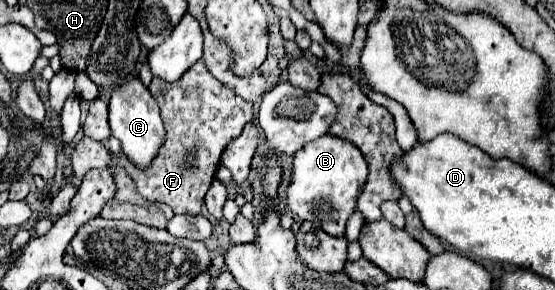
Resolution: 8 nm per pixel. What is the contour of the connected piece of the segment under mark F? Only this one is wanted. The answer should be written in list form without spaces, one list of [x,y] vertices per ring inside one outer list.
[[[203,60],[193,64],[177,82],[167,84],[159,78],[153,78],[149,92],[161,108],[161,118],[167,130],[161,154],[157,154],[149,170],[141,172],[133,170],[133,166],[125,162],[123,154],[113,156],[113,162],[123,164],[143,198],[167,204],[175,214],[195,216],[201,212],[203,198],[215,178],[225,146],[243,132],[247,122],[251,122],[253,104],[245,102],[241,96],[233,94],[233,90],[213,78]]]

